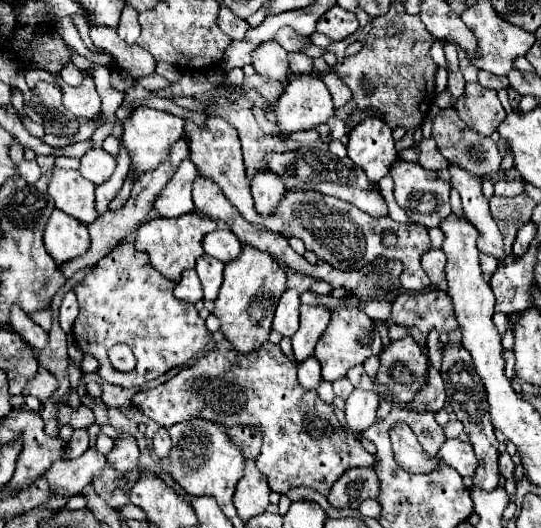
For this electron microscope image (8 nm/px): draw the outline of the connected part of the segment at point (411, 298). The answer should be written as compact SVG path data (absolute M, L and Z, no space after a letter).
M441 289L401 293L393 301L393 315L387 325L391 323L413 327L413 337L421 347L425 347L429 329L435 327L437 331L453 331L457 327L451 297L447 297Z

